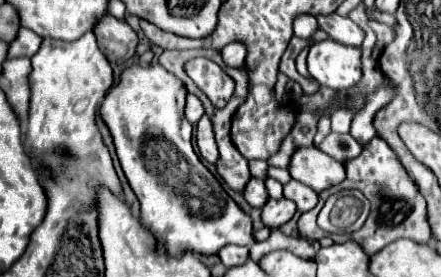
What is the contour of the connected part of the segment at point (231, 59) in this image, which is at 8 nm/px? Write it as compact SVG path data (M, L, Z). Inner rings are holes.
M233 41L221 49L221 55L227 65L243 65L245 55L247 55L247 47L241 41Z

